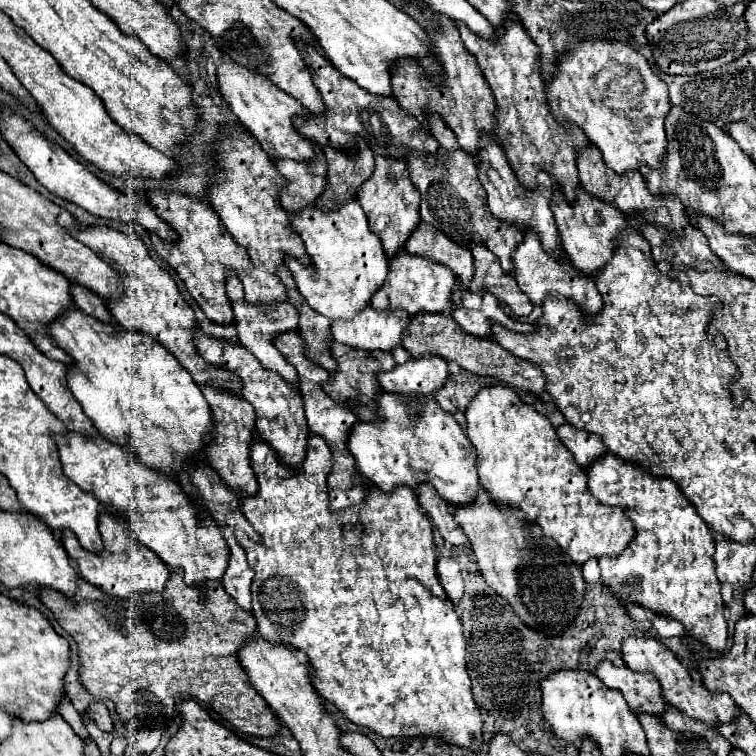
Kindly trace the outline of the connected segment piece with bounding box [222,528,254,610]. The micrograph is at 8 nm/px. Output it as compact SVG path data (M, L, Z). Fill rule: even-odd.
M222 528L222 534L228 542L228 550L230 550L230 558L228 558L228 568L222 576L222 584L224 590L240 604L240 608L250 610L250 584L254 578L252 568L246 562L246 554L242 550L242 546L236 542L234 530L232 528Z

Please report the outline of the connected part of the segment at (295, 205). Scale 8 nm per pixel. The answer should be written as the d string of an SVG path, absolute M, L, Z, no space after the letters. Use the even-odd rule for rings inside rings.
M320 144L314 146L314 158L308 162L296 160L274 160L276 170L286 178L286 186L280 190L280 204L288 212L298 212L308 204L314 204L316 198L324 192L326 186L326 164Z

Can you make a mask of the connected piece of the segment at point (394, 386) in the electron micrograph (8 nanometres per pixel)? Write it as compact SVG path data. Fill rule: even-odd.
M428 352L388 372L378 372L376 380L388 392L418 392L428 396L448 380L448 374L448 364L440 356Z

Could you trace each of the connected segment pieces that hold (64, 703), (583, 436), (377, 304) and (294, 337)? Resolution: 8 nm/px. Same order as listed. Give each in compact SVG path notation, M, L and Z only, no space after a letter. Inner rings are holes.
M64 696L64 698L60 700L60 704L58 704L58 714L74 728L74 732L76 732L80 738L90 738L90 734L88 734L84 722L82 722L80 714L76 712L76 708L72 706L72 702L70 702L66 696Z
M562 424L556 428L558 438L566 444L566 448L574 454L576 462L586 468L592 460L604 456L606 446L598 434L588 434L586 430L572 428L572 424Z
M398 250L392 258L388 258L388 276L384 284L374 292L370 304L376 310L388 308L404 308L408 314L416 312L452 312L452 304L456 304L456 276L444 264L428 260L424 256L410 254L406 250Z
M288 330L288 332L278 334L272 344L276 344L276 348L282 352L282 356L284 356L288 362L292 360L294 366L298 366L298 362L300 362L298 356L304 356L304 354L302 354L302 348L300 348L298 330ZM292 356L294 356L294 358L292 358Z

